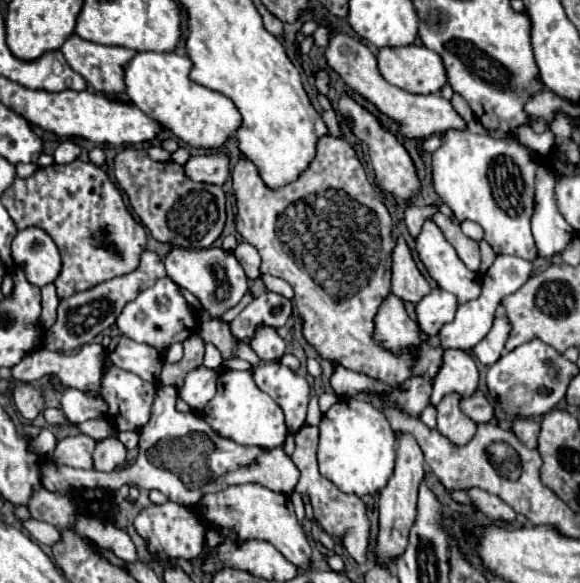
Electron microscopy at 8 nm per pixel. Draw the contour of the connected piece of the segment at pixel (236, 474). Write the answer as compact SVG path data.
M160 386L156 392L156 400L152 406L150 422L140 430L138 458L134 466L120 468L114 472L94 472L94 470L74 470L68 466L60 466L54 462L44 462L40 466L42 486L50 492L80 492L84 488L104 488L108 492L118 490L120 486L138 486L146 490L160 490L168 496L168 500L194 506L204 494L218 492L234 484L256 482L272 492L292 494L298 482L298 470L292 460L278 450L258 450L256 446L238 446L230 442L204 422L200 414L188 412L182 414L174 408L178 398L178 390L174 386Z

